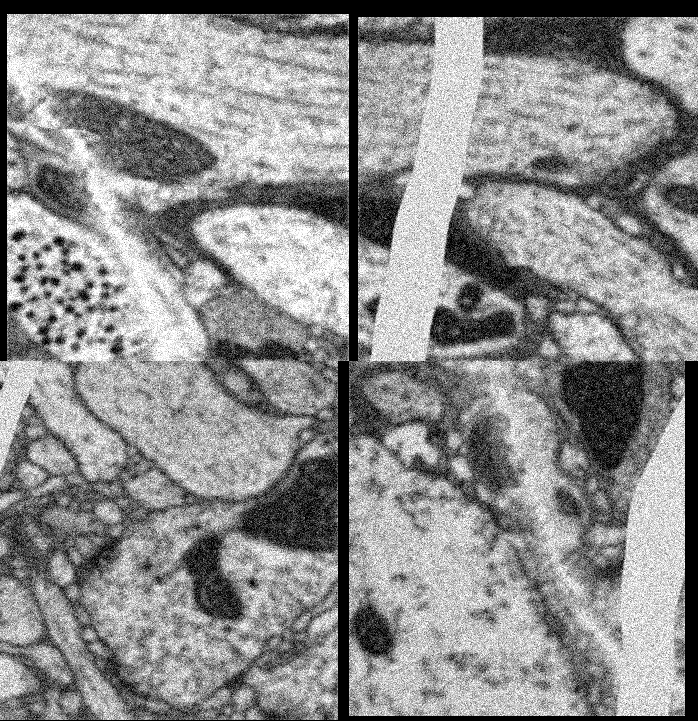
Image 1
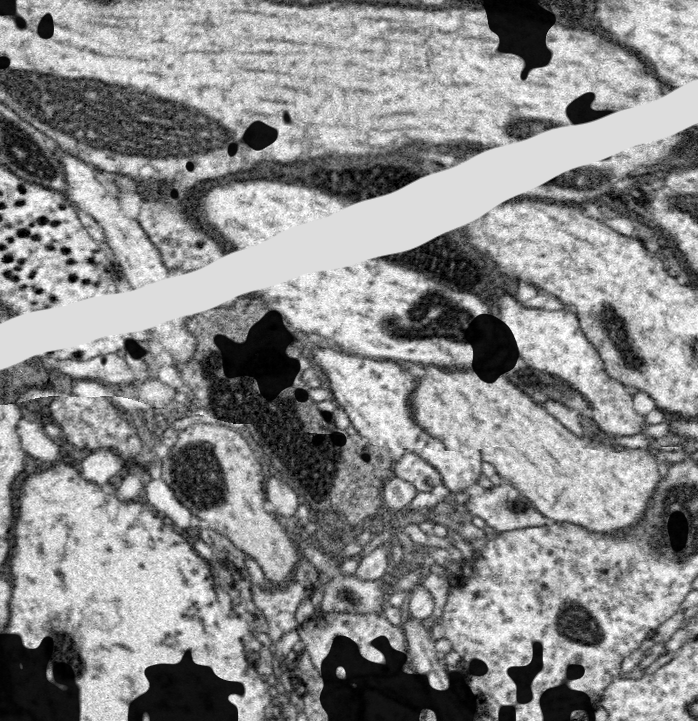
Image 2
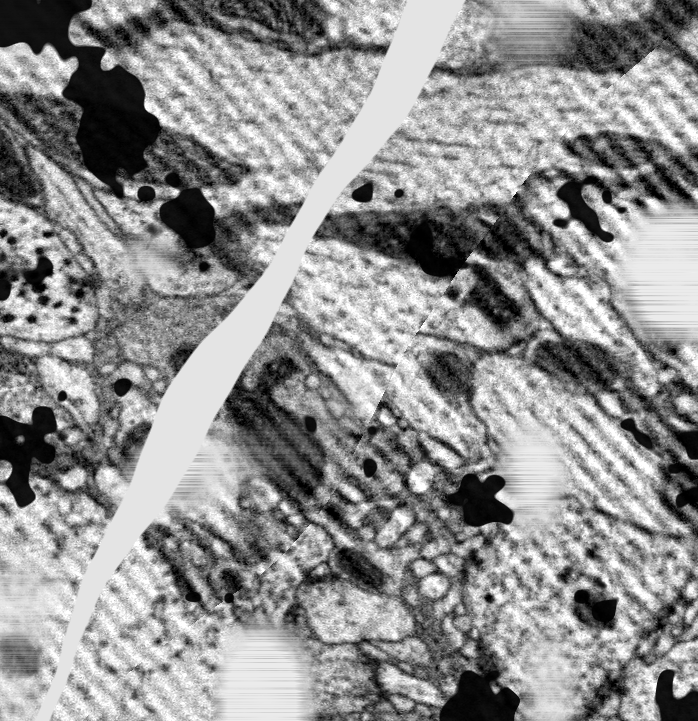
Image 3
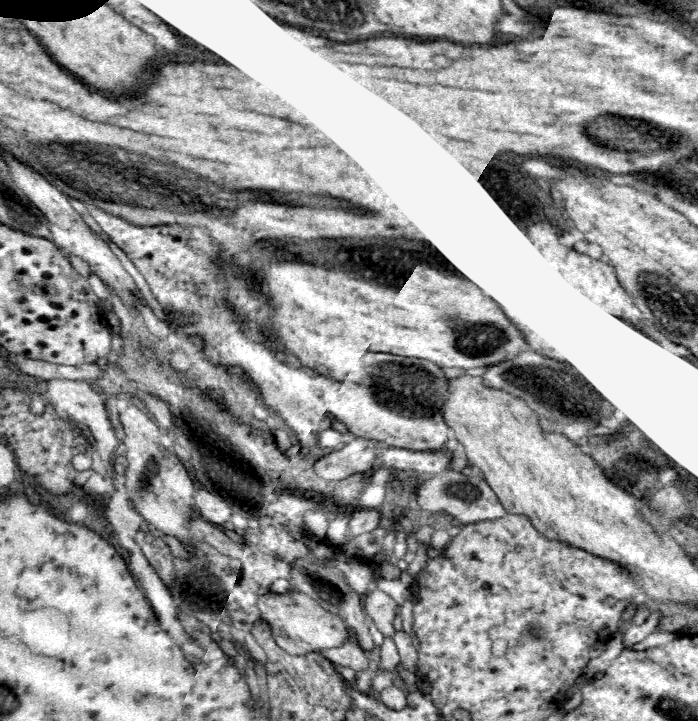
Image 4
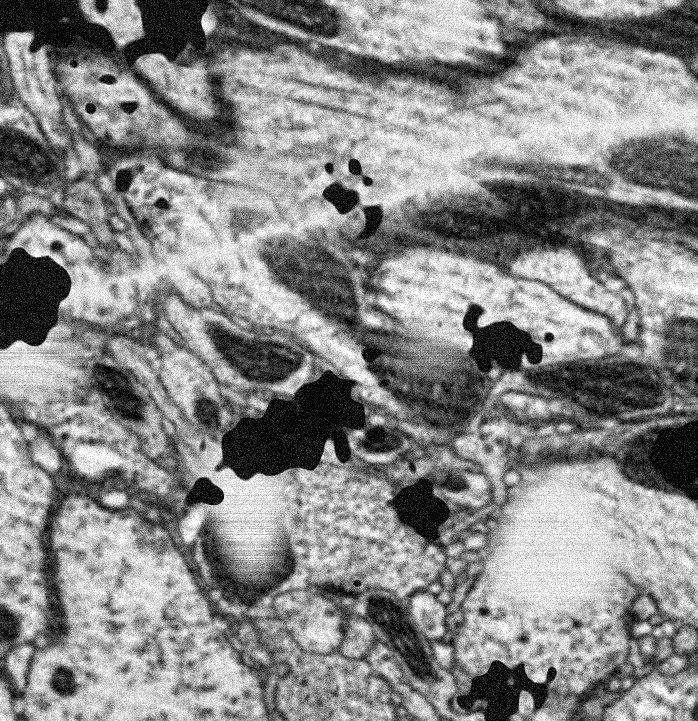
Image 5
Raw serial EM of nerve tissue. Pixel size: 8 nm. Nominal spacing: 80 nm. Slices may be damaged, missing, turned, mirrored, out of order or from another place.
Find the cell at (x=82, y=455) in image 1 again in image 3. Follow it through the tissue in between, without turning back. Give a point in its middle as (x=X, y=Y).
(x=430, y=381)

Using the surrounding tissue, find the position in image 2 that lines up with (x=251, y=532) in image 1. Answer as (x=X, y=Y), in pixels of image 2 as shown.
(x=608, y=555)

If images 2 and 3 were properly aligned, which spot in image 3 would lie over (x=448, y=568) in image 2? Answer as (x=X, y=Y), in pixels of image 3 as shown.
(x=465, y=548)

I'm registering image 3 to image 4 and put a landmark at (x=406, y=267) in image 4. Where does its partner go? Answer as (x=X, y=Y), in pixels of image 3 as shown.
(x=440, y=241)

